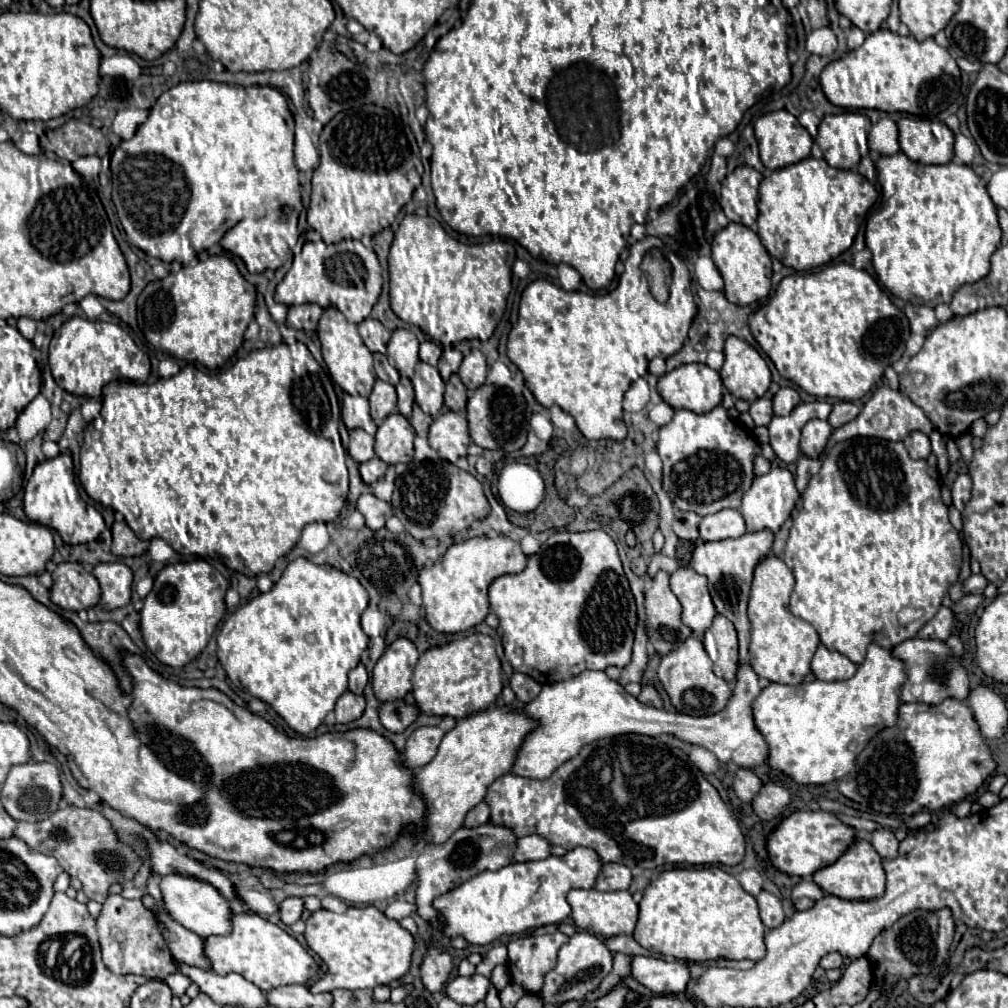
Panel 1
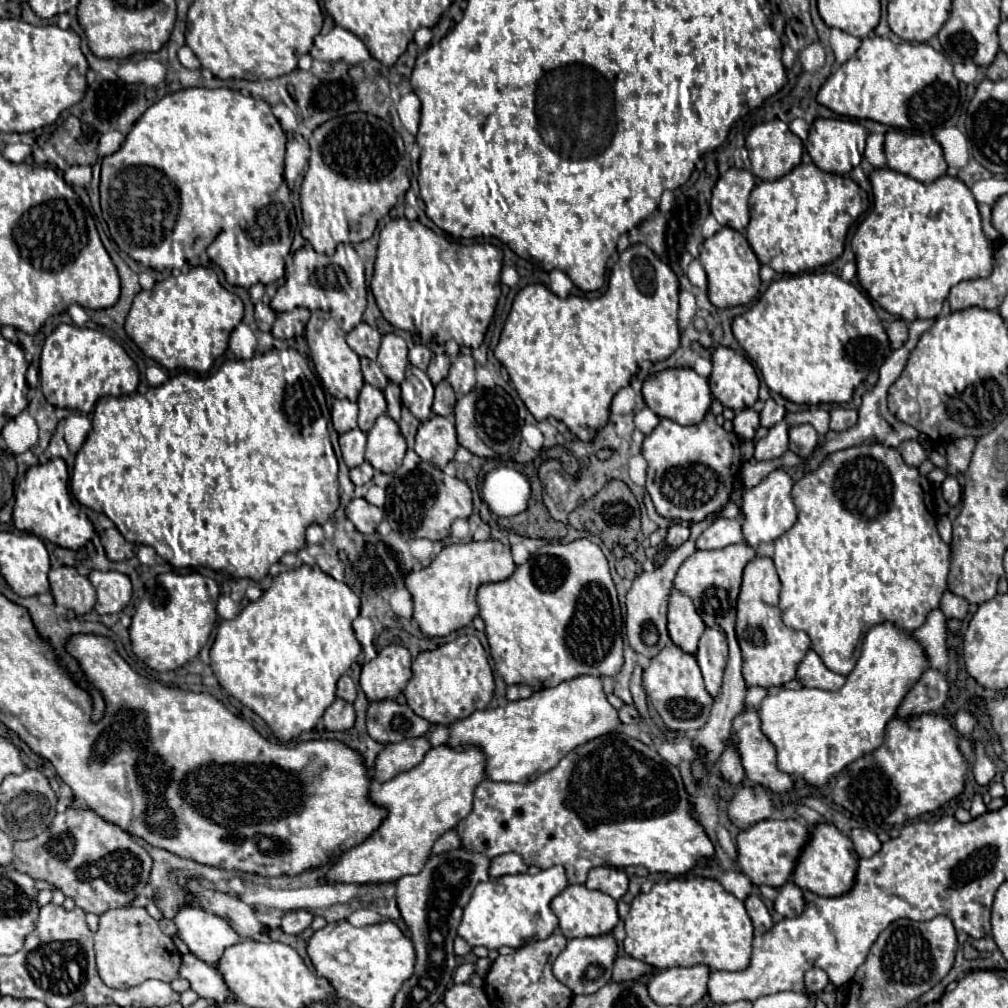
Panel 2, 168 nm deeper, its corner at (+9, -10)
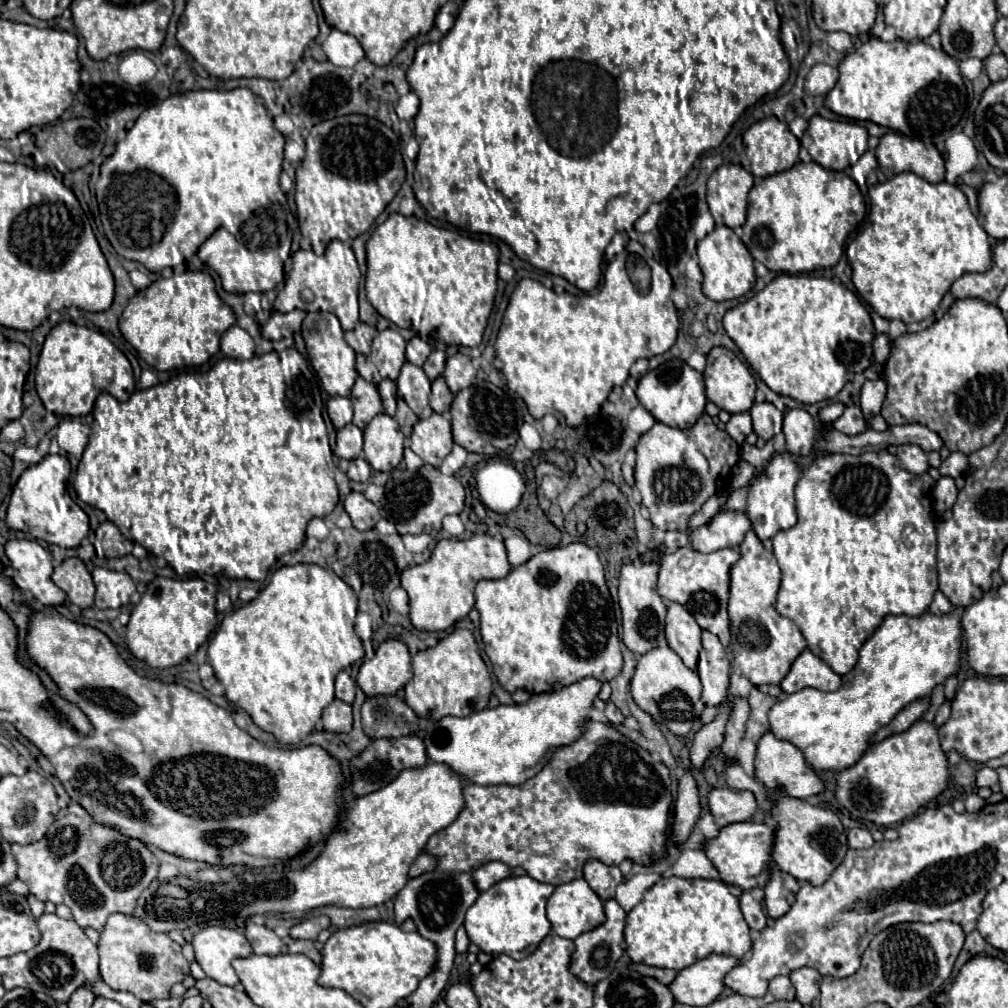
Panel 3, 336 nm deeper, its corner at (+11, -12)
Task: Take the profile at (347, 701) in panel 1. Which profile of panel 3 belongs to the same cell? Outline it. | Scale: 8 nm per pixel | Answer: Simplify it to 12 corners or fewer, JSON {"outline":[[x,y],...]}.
{"outline":[[334,699],[322,711],[326,731],[348,733],[352,707]]}

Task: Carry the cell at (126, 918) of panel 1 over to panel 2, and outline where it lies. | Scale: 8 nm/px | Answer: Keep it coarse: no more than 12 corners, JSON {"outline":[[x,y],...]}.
{"outline":[[142,907],[102,913],[94,951],[114,989],[178,977],[180,951]]}

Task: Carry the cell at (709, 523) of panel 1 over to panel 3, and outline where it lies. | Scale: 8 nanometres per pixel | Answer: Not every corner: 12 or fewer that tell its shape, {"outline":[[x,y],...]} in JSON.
{"outline":[[720,511],[692,529],[692,547],[738,547],[752,529],[742,511]]}

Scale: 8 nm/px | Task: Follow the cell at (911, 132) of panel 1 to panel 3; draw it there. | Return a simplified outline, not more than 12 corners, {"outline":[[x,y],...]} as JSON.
{"outline":[[886,133],[876,159],[886,179],[912,171],[944,181],[931,139]]}

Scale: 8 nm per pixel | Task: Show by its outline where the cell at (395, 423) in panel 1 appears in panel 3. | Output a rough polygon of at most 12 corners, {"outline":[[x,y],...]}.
{"outline":[[376,415],[364,429],[364,457],[376,471],[402,461],[398,423]]}

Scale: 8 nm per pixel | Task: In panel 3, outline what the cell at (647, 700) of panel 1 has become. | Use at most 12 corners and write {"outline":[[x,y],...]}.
{"outline":[[606,701],[606,717],[612,725],[624,721],[620,709]]}

